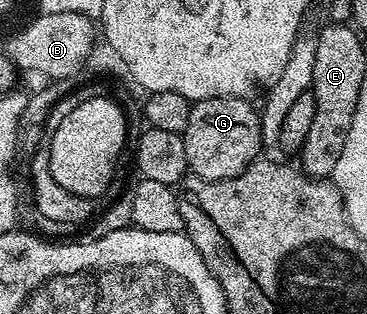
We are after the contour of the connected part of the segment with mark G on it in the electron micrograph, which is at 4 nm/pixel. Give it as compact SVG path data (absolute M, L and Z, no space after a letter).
M201 99L192 106L189 113L189 125L183 130L183 144L187 158L187 170L190 174L221 181L232 179L260 158L265 144L261 137L259 124L260 112L251 108L252 104L245 99Z

